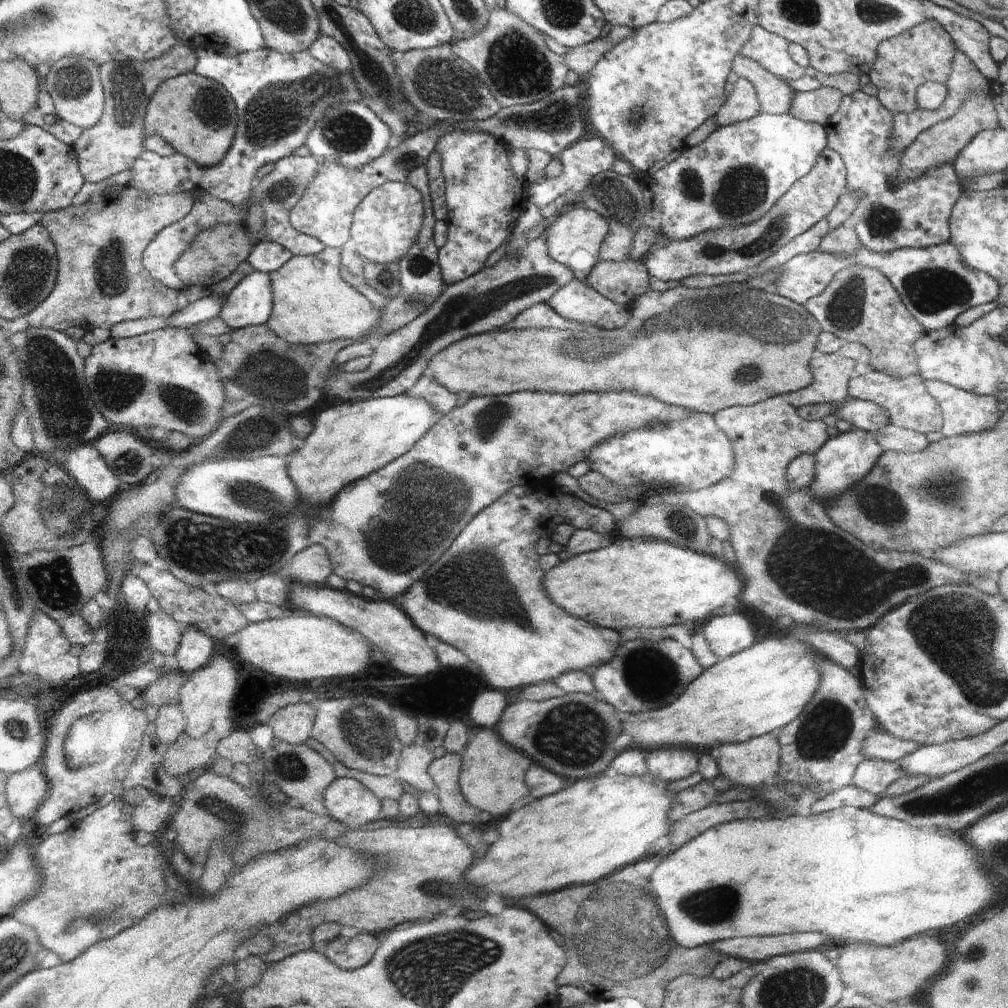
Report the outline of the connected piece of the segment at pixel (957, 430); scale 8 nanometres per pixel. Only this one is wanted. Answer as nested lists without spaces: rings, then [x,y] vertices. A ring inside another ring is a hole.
[[[934,379],[926,380],[924,384],[944,412],[944,436],[988,430],[1000,418],[998,402],[994,398],[976,396]]]

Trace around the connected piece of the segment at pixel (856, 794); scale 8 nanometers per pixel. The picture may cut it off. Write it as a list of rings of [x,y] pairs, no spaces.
[[[854,784],[843,786],[837,791],[830,792],[828,796],[818,798],[812,804],[812,814],[820,814],[832,808],[840,808],[840,806],[856,806],[856,808],[872,808],[879,799],[877,795],[867,790],[862,790]]]

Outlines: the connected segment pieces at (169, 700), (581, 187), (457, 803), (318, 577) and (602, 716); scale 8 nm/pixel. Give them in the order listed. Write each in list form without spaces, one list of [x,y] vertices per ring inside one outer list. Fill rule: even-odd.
[[[180,671],[162,673],[146,690],[141,692],[146,706],[154,705],[158,708],[179,704],[179,692],[188,674]]]
[[[590,134],[576,141],[574,144],[567,146],[557,159],[562,163],[562,174],[558,177],[547,177],[538,183],[528,184],[527,192],[529,202],[535,204],[538,208],[544,208],[550,204],[569,202],[578,205],[583,197],[586,185],[601,172],[612,171],[612,164],[619,157],[614,154],[615,148],[600,135]]]
[[[445,753],[441,758],[435,758],[427,768],[435,782],[435,794],[439,798],[441,811],[456,824],[486,824],[492,816],[470,806],[461,791],[459,776],[462,763],[462,755]]]
[[[311,544],[293,556],[288,572],[292,578],[307,585],[326,585],[328,576],[333,572],[333,564],[322,545]]]
[[[568,693],[544,702],[508,702],[497,732],[505,743],[526,752],[536,764],[560,774],[562,778],[580,780],[598,776],[618,756],[614,744],[622,734],[622,720],[616,710],[615,706],[596,695],[584,693]]]

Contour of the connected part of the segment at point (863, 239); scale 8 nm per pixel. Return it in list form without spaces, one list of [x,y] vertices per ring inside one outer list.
[[[858,90],[841,98],[838,110],[823,126],[827,134],[827,146],[842,157],[847,168],[846,190],[849,193],[859,194],[849,221],[861,244],[877,253],[910,247],[933,247],[948,242],[951,235],[949,227],[951,210],[964,190],[952,163],[939,164],[911,179],[901,179],[905,152],[902,149],[895,149],[893,116],[894,114],[879,103],[877,97]]]

